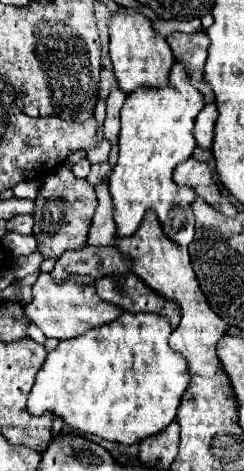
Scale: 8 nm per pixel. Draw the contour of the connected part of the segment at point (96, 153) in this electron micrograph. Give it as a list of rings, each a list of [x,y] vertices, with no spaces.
[[[103,138],[103,140],[95,149],[87,151],[87,159],[92,165],[96,163],[106,162],[109,158],[110,150],[110,142],[108,142],[106,138]]]

